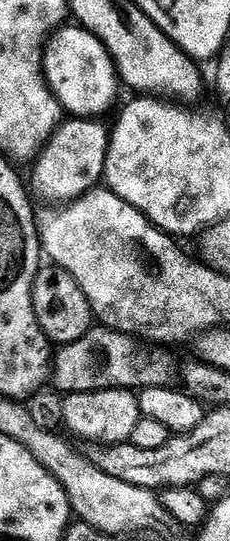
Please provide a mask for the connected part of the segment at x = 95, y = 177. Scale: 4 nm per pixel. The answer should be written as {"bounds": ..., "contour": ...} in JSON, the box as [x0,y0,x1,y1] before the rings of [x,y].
{"bounds":[36,117,110,203],"contour":[[[72,117],[61,120],[55,131],[52,132],[48,144],[39,152],[40,162],[36,165],[36,185],[46,196],[60,201],[56,203],[67,203],[79,199],[103,182],[110,129],[109,126],[104,126],[101,121],[103,120],[91,117]]]}

